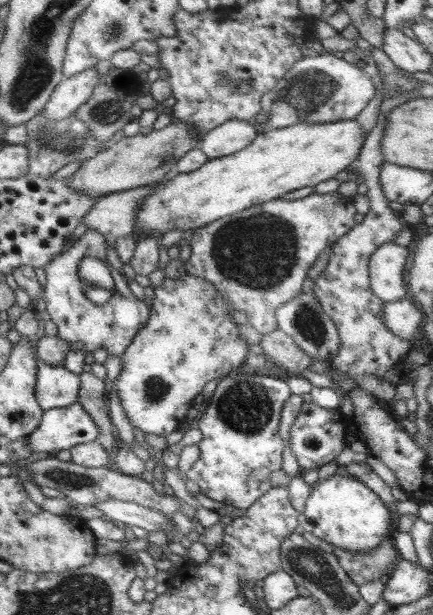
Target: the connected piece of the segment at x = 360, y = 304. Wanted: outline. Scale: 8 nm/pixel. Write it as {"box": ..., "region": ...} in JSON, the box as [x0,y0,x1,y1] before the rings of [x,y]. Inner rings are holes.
{"box":[314,113,417,380],"region":[[[379,113],[378,121],[361,144],[358,161],[354,171],[357,172],[367,186],[370,209],[363,221],[356,223],[343,237],[332,245],[331,260],[327,268],[314,280],[314,296],[319,300],[323,312],[333,321],[341,340],[339,353],[330,360],[330,367],[337,368],[352,380],[357,375],[371,375],[384,380],[387,368],[404,365],[405,353],[417,346],[410,340],[401,339],[386,329],[382,321],[383,301],[370,291],[368,279],[368,260],[382,243],[392,242],[398,237],[401,228],[406,224],[400,215],[389,208],[388,200],[379,185],[380,167],[385,163],[381,153],[381,136],[385,130],[387,114]]]}

